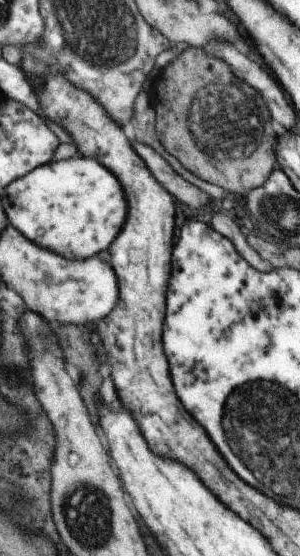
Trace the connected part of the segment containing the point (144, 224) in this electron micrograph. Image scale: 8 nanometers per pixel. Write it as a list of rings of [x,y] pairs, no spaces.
[[[46,73],[41,76],[41,80],[39,87],[32,90],[37,98],[39,117],[46,118],[65,130],[71,136],[71,142],[77,154],[96,159],[96,162],[108,166],[107,169],[112,170],[111,174],[116,174],[116,178],[124,182],[124,194],[128,194],[128,222],[124,222],[124,230],[120,234],[122,238],[116,238],[116,242],[112,242],[112,250],[108,250],[110,262],[112,266],[116,266],[116,278],[120,278],[120,306],[116,306],[116,310],[112,310],[112,314],[108,314],[104,322],[98,322],[98,328],[96,328],[98,338],[106,352],[106,360],[112,368],[110,372],[112,372],[112,384],[116,386],[116,394],[122,406],[126,406],[128,410],[132,410],[132,414],[136,414],[138,422],[142,418],[140,434],[148,438],[148,446],[152,446],[156,454],[176,460],[176,462],[184,462],[184,466],[190,466],[188,462],[200,464],[202,468],[200,480],[202,476],[206,476],[208,490],[212,490],[212,494],[216,494],[216,498],[220,498],[220,502],[224,502],[228,510],[232,510],[234,514],[240,514],[244,522],[252,522],[252,526],[256,526],[256,530],[260,530],[260,534],[264,534],[266,538],[266,496],[256,492],[247,483],[244,484],[243,479],[240,479],[231,467],[226,466],[227,463],[224,462],[222,455],[216,450],[204,429],[180,404],[172,388],[171,378],[168,378],[168,364],[166,364],[166,358],[162,354],[162,344],[160,344],[160,328],[162,328],[162,318],[164,318],[164,292],[166,292],[166,282],[170,276],[174,202],[168,191],[160,186],[159,181],[148,170],[140,154],[133,149],[133,146],[130,146],[122,130],[116,126],[116,121],[96,99],[86,94],[84,89],[74,88],[74,85],[68,82],[62,73]]]

